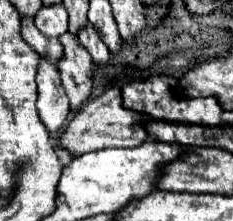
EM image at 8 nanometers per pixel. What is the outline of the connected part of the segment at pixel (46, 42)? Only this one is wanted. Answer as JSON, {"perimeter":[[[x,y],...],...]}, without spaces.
{"perimeter":[[[29,18],[21,20],[21,36],[43,60],[47,60],[51,64],[59,64],[61,62],[61,58],[63,58],[61,42],[41,36],[41,32],[37,32],[33,20],[29,20]]]}

